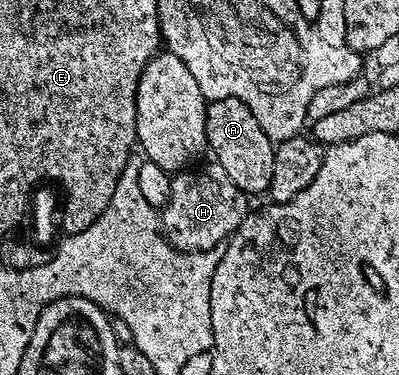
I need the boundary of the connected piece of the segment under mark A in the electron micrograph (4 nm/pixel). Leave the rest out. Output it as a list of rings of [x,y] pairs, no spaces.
[[[222,97],[213,99],[206,109],[206,141],[210,151],[213,151],[214,161],[226,169],[230,181],[238,185],[245,195],[263,196],[270,185],[270,177],[274,174],[273,141],[266,137],[262,125],[258,125],[254,113],[250,113],[250,105],[246,101],[238,101],[238,97]]]

